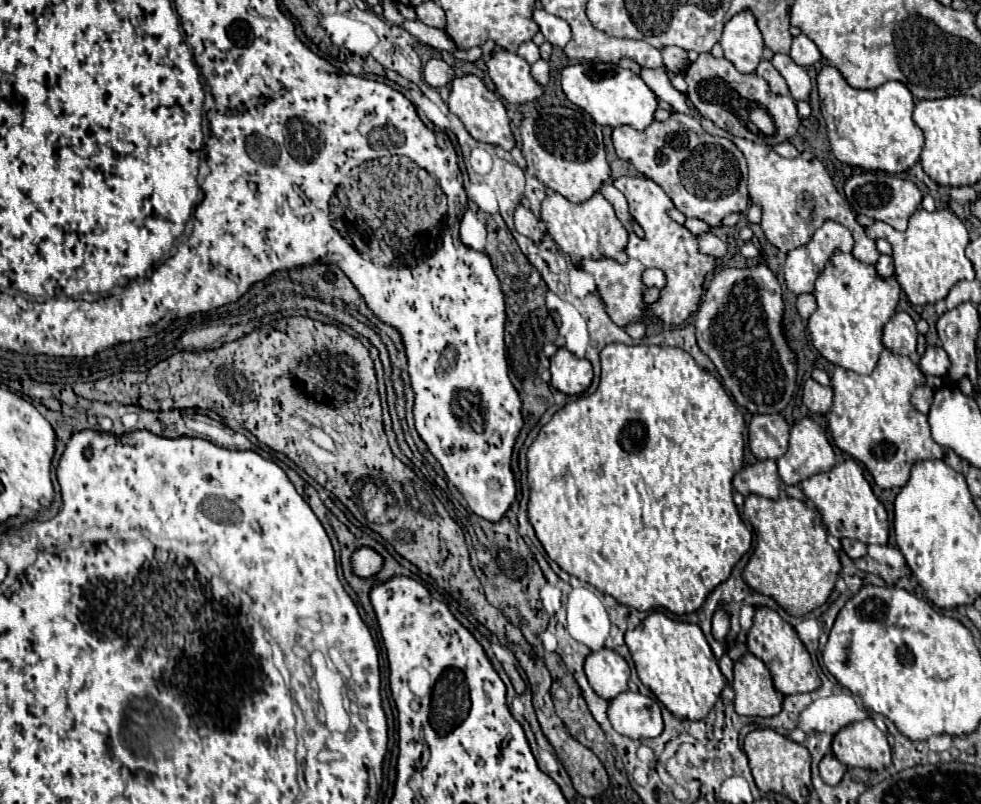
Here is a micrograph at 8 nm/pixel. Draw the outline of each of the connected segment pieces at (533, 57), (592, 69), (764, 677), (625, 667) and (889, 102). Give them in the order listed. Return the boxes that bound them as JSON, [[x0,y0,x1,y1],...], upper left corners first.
[[517,40,539,64],[561,62,657,130],[733,652,781,718],[585,648,629,700],[817,66,923,174]]

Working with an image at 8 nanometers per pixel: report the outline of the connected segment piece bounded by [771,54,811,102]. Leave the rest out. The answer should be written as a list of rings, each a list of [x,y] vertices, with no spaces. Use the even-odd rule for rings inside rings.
[[[775,54],[773,56],[773,66],[777,68],[777,72],[785,78],[789,90],[791,90],[791,96],[795,100],[805,100],[809,102],[809,94],[811,94],[811,80],[809,80],[809,74],[805,72],[805,68],[797,66],[791,56],[787,54]]]

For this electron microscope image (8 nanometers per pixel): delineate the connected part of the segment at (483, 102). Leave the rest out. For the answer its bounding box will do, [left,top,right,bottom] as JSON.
[447,74,515,152]

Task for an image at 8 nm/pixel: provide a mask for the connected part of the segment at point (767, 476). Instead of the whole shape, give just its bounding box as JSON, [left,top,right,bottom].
[733,460,781,500]

